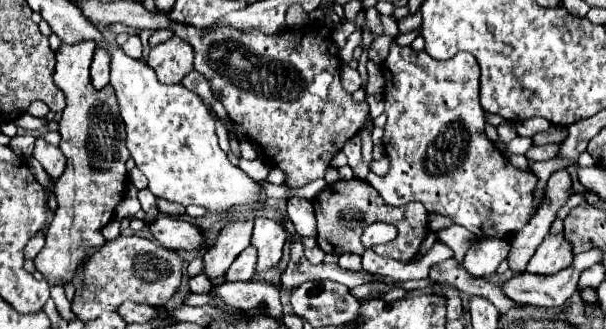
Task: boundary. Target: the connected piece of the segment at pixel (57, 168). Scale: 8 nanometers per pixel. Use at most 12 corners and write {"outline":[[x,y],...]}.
{"outline":[[35,141],[33,157],[51,179],[65,171],[65,157],[59,147]]}

